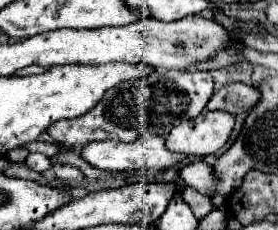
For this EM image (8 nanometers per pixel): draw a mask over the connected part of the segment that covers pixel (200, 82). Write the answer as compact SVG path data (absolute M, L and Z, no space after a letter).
M157 69L153 77L141 77L135 81L125 81L105 93L105 97L83 117L63 119L49 127L49 135L53 141L79 149L81 145L89 145L93 141L117 139L117 141L133 141L141 133L157 133L167 137L169 131L181 121L189 121L197 117L207 101L213 95L213 79L209 71L195 73L179 73L179 71L163 71Z

